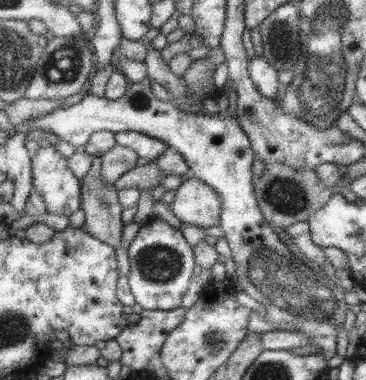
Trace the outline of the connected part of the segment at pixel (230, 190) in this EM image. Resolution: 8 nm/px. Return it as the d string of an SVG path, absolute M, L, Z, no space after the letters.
M144 77L140 83L130 83L124 95L118 99L106 99L105 96L98 97L85 92L80 102L62 108L54 108L46 115L28 117L24 119L24 123L29 125L29 132L40 129L52 133L53 138L58 137L76 146L79 150L86 144L91 133L100 130L111 131L113 134L118 132L143 133L176 150L187 163L188 174L214 189L216 195L220 197L222 212L220 212L220 221L217 226L222 229L230 248L228 279L231 279L230 283L234 291L242 291L263 306L263 320L272 324L274 329L286 330L288 329L286 325L292 325L295 329L292 329L291 333L307 336L310 339L308 345L314 345L314 347L318 345L320 349L318 353L324 357L324 360L336 354L337 328L345 321L346 314L350 313L349 305L344 302L345 292L337 289L336 285L328 281L319 269L305 262L302 257L295 258L264 219L257 205L252 185L253 177L250 167L254 154L248 136L238 126L236 116L232 111L229 113L228 110L225 110L221 114L195 114L178 110L174 104L156 99L150 89L150 79Z

